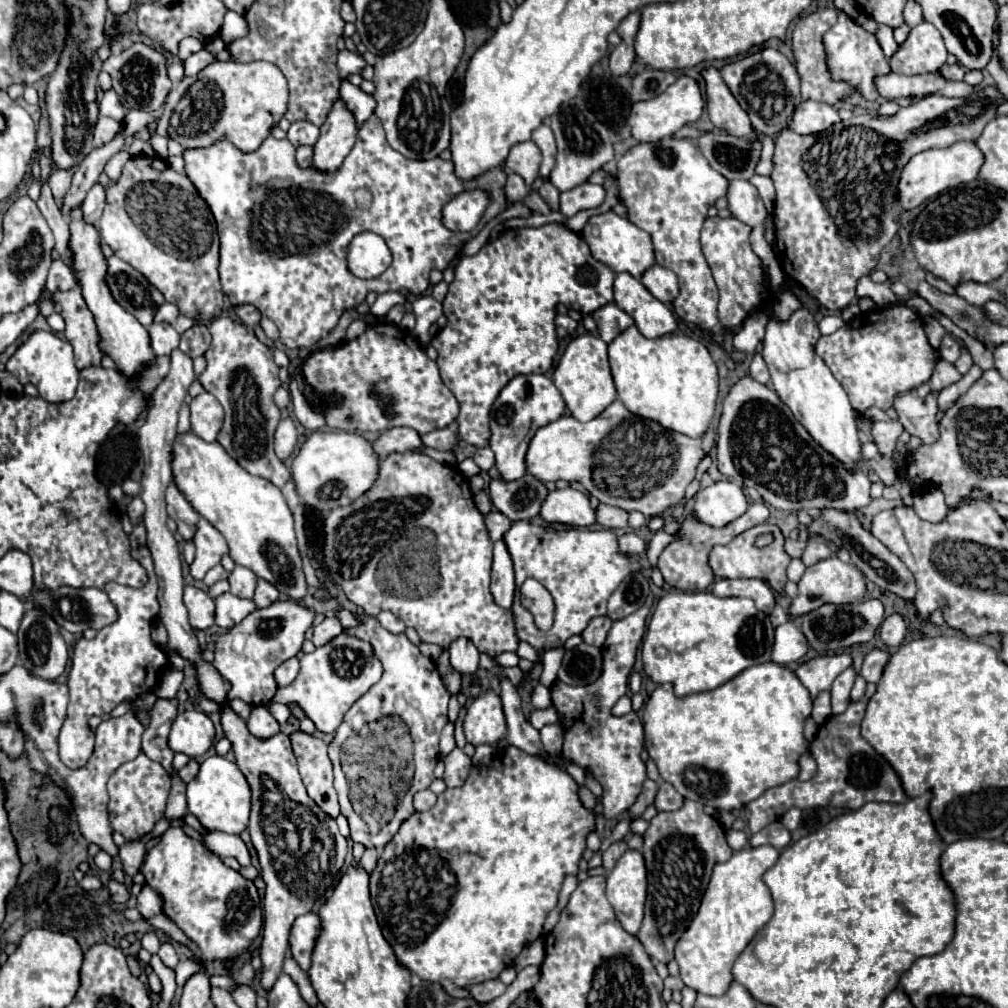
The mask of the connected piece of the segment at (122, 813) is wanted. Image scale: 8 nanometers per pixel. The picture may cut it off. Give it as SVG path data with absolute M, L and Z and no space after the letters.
M141 753L137 759L127 761L111 775L107 789L109 789L111 825L125 839L133 841L151 833L155 823L165 815L165 803L171 789L171 777L157 761L151 761L145 753Z

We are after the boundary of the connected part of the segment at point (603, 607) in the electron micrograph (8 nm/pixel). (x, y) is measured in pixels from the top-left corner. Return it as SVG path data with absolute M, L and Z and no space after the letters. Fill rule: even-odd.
M515 521L513 527L505 533L507 549L515 563L515 599L513 599L513 615L515 627L521 641L527 641L535 649L555 649L561 647L569 637L581 635L587 623L593 617L607 613L607 599L619 587L619 583L631 575L641 571L643 567L631 555L619 551L617 533L611 529L589 531L589 529L551 529L533 525L531 521ZM527 577L537 579L547 587L555 601L555 623L549 631L539 631L533 615L521 605L519 589Z

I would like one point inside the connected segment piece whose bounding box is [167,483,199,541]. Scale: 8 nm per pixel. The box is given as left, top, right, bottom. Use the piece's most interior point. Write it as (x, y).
(187, 518)

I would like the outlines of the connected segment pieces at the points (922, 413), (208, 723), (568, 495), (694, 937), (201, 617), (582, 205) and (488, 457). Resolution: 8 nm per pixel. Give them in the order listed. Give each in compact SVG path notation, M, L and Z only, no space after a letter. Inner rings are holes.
M915 391L897 393L893 401L893 409L899 415L899 423L911 435L921 437L923 443L933 443L939 437L939 423L935 419L937 413L937 397L939 391L931 391L925 397L919 397Z
M191 709L177 715L169 733L169 747L175 753L201 757L203 753L209 751L213 739L215 739L215 727L209 715Z
M573 487L549 491L539 515L547 523L565 523L571 527L587 527L595 523L595 509L587 495Z
M763 845L741 849L729 861L715 865L699 913L675 947L675 961L687 987L715 997L727 993L733 981L731 969L735 959L773 915L773 899L763 881L763 873L775 865L777 857L779 851L775 847Z
M187 585L183 591L183 603L189 611L189 623L193 629L207 629L215 623L215 603L205 591Z
M583 183L571 191L561 193L561 213L565 217L573 217L585 209L597 209L605 199L605 189L601 185Z
M483 447L483 449L475 451L473 461L479 465L481 471L489 471L495 465L495 455L493 455L493 451L489 447Z

